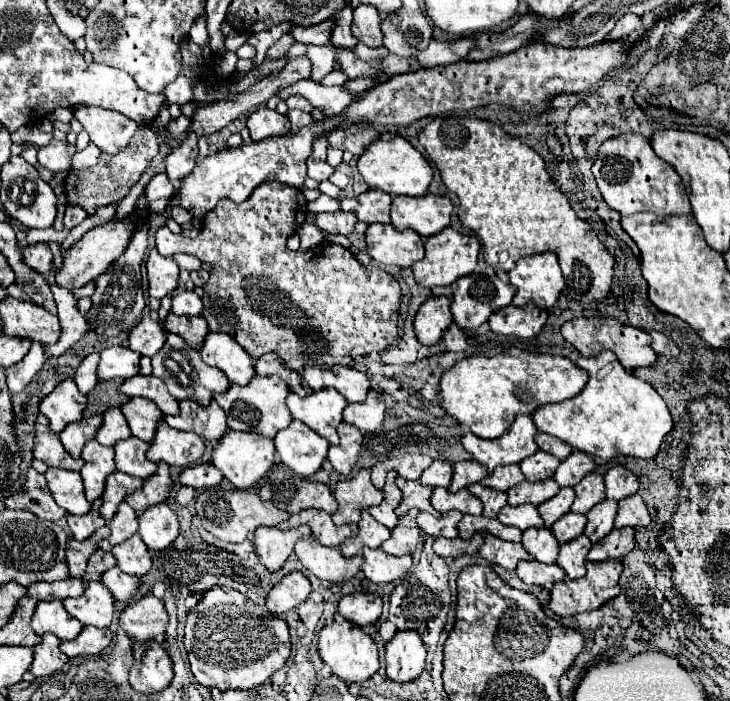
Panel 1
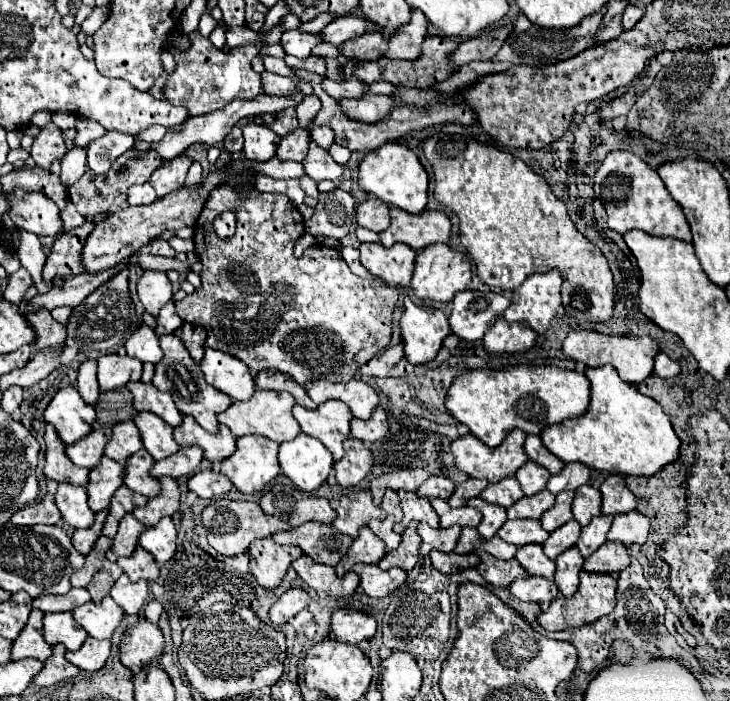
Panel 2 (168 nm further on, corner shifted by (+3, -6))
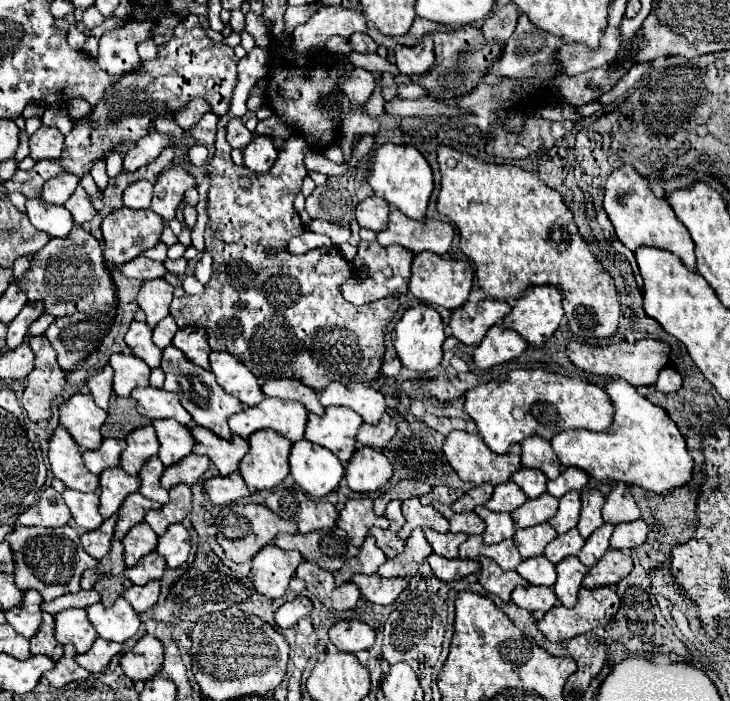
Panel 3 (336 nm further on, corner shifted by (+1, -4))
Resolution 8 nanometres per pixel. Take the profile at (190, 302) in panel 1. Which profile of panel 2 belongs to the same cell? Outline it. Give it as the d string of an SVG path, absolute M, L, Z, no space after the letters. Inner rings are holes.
M169 302L169 304L161 310L161 314L159 314L159 318L157 318L155 332L157 332L157 336L173 334L173 330L177 330L181 324L183 324L183 320L175 314L175 306L173 306L173 302Z

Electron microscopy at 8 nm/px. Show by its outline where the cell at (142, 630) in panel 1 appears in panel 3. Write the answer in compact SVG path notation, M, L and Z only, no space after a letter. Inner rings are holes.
M145 634L137 640L133 650L121 656L121 668L131 680L147 680L161 670L163 664L163 644Z

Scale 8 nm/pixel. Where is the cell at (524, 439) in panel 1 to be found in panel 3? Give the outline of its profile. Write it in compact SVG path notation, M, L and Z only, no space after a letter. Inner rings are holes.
M455 430L447 436L443 442L443 454L449 460L449 464L455 468L461 480L471 482L471 484L483 484L489 482L493 486L499 486L511 478L515 470L521 468L521 450L519 444L513 444L507 454L495 454L487 448L487 444L481 440L479 434L467 434L461 430Z

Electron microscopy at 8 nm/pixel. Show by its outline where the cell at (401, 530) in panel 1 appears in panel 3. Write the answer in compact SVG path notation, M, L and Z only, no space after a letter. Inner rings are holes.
M415 528L411 532L411 536L405 540L405 550L387 560L379 570L377 574L385 576L385 578L391 578L391 576L401 576L401 578L407 578L407 576L415 576L419 566L427 560L427 556L431 554L433 550L429 548L429 542L425 540L425 534L421 528Z

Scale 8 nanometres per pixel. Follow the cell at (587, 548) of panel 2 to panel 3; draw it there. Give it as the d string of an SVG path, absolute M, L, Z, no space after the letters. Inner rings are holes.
M603 524L601 528L597 528L587 540L585 546L579 550L579 560L591 568L607 550L609 550L609 536L613 532L613 524Z

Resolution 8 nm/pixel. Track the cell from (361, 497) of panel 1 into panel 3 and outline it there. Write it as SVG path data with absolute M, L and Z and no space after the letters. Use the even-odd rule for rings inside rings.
M351 498L343 506L343 510L339 512L337 526L343 528L347 532L347 536L351 538L353 546L359 548L371 526L387 528L387 518L377 516L373 512L373 500L371 498Z

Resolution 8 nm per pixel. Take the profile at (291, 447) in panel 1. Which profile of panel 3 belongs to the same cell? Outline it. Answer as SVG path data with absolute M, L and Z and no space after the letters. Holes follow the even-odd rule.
M305 438L293 444L289 466L295 482L311 496L325 496L333 492L345 472L333 452Z

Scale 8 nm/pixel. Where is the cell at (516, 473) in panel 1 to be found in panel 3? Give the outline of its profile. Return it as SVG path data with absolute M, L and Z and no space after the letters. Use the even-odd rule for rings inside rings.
M509 480L505 484L495 486L495 492L493 492L491 500L487 500L485 506L493 512L513 512L525 500L527 500L525 492L521 492L521 488L517 488L517 484L513 480Z

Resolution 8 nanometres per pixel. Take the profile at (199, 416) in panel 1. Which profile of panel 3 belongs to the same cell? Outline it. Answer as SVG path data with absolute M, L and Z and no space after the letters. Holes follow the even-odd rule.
M193 426L189 430L191 430L191 436L195 438L193 452L209 456L211 462L219 468L221 476L235 472L241 458L249 452L247 440L237 434L233 434L231 440L225 440L225 438L213 436L213 432L209 432L207 428L201 428L201 426Z

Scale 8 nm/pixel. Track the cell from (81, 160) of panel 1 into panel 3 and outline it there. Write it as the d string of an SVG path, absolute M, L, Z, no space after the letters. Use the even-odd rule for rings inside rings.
M61 172L55 178L49 178L43 188L43 196L51 204L65 204L65 200L73 194L73 190L79 186L79 176L71 172Z

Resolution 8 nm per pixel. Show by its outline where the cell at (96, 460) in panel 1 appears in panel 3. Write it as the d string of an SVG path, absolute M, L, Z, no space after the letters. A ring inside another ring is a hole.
M119 466L107 468L99 474L99 512L103 518L115 514L131 492L139 488L139 476L125 474Z

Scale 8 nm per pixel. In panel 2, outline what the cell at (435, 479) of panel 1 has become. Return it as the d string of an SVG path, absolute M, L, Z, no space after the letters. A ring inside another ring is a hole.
M431 476L427 482L421 484L417 494L423 496L423 498L433 498L435 496L435 498L449 500L453 490L455 490L455 484L449 478L445 478L445 476Z

